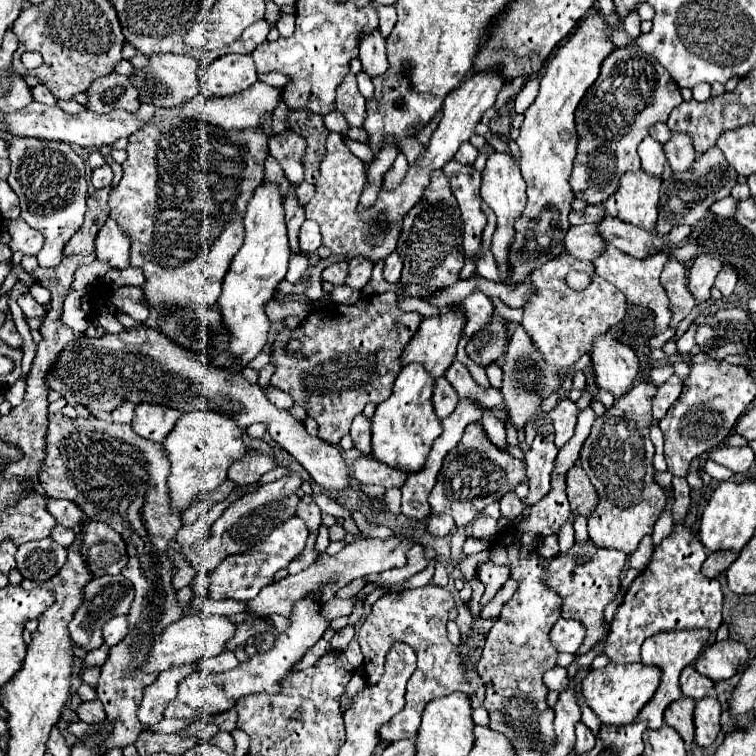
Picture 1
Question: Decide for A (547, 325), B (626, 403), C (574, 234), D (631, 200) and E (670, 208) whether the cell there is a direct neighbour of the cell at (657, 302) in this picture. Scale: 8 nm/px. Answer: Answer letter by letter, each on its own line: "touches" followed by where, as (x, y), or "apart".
A: touches (610, 284)
B: apart
C: touches (600, 254)
D: apart
E: apart

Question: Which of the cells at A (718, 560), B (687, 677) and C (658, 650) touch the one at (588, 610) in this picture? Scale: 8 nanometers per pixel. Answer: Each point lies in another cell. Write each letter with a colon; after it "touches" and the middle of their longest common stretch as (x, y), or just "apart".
A: apart
B: apart
C: apart

